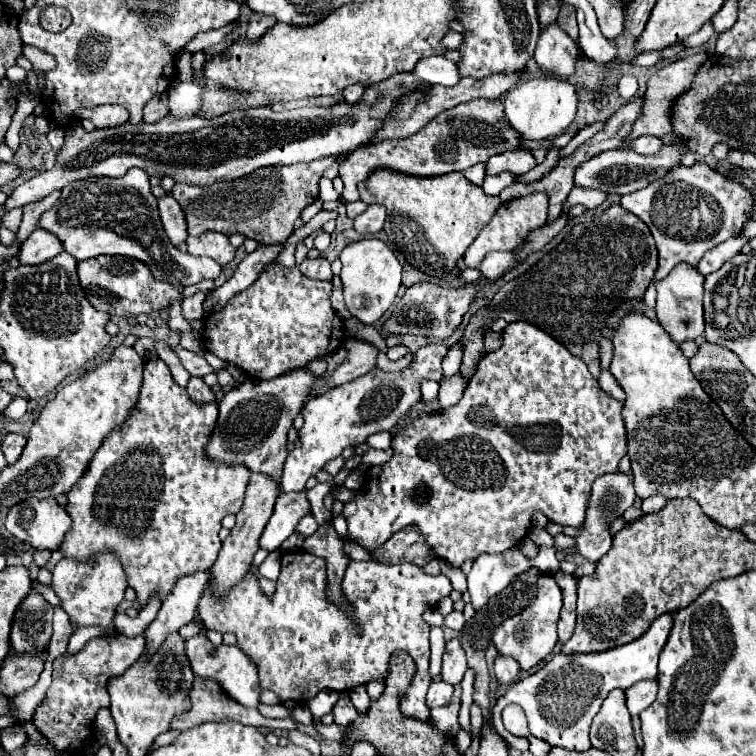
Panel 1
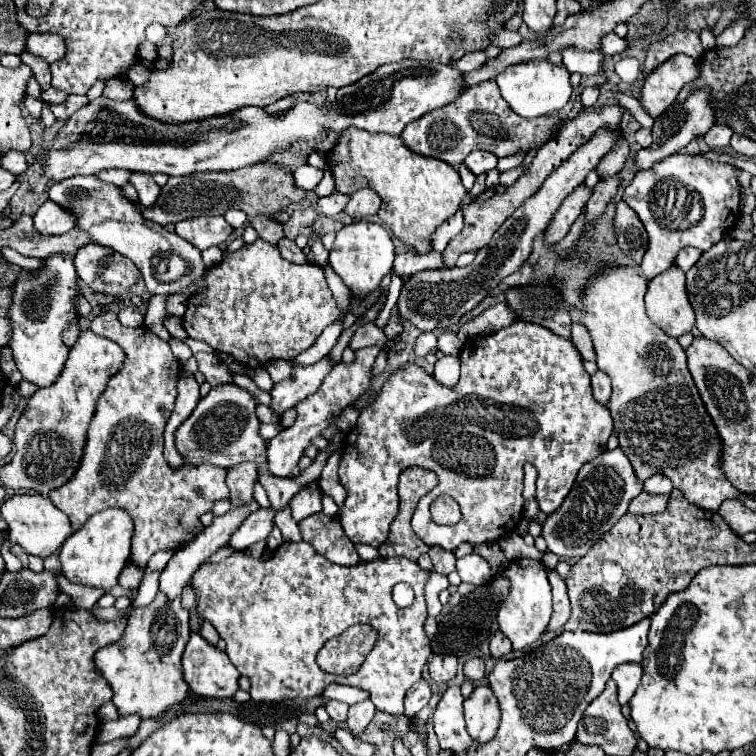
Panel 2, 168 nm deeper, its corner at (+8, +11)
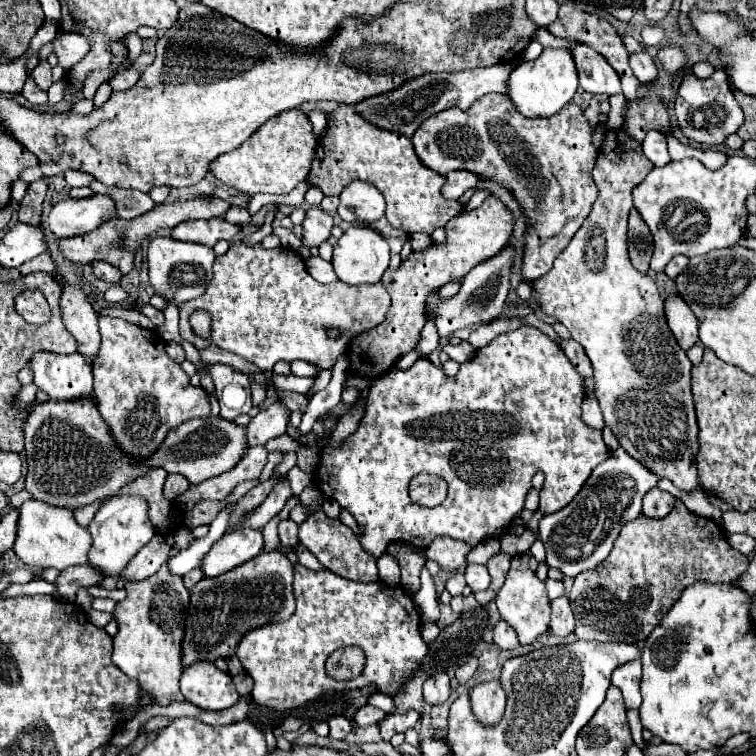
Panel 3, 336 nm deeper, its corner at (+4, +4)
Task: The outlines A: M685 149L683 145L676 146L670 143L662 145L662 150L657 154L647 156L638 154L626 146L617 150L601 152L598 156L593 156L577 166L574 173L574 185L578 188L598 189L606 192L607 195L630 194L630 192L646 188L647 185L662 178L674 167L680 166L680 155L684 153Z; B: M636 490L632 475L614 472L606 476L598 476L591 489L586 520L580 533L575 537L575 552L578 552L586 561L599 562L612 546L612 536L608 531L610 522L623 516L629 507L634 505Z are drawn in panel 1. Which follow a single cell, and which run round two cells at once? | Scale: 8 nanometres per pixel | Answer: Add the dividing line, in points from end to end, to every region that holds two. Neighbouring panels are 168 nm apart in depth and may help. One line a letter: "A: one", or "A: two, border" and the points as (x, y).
A: one
B: one

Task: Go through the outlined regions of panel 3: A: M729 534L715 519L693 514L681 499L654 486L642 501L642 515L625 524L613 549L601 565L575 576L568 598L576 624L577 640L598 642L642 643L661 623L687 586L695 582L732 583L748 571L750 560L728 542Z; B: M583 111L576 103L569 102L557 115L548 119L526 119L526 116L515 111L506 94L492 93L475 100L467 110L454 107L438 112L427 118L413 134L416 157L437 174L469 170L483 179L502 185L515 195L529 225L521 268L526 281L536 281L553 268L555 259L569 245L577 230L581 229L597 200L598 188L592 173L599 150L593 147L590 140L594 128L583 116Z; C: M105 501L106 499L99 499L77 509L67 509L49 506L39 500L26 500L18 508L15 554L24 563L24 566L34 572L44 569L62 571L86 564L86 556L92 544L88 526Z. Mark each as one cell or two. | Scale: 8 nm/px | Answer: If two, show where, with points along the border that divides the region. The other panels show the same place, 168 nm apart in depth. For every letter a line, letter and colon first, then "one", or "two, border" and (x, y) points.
A: two, border (677, 499), (668, 514), (663, 517), (654, 518), (642, 515)
B: one
C: two, border (72, 509), (74, 519), (82, 527), (87, 528)

